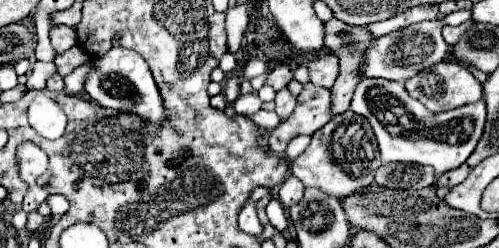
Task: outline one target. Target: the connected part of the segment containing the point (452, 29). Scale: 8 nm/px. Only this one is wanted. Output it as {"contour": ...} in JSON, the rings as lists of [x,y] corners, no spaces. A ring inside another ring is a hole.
{"contour":[[[470,19],[460,26],[444,26],[442,36],[444,36],[444,40],[446,40],[450,46],[454,46],[454,44],[460,40],[460,36],[464,34],[464,30],[468,30],[468,28],[474,23],[475,21]]]}

